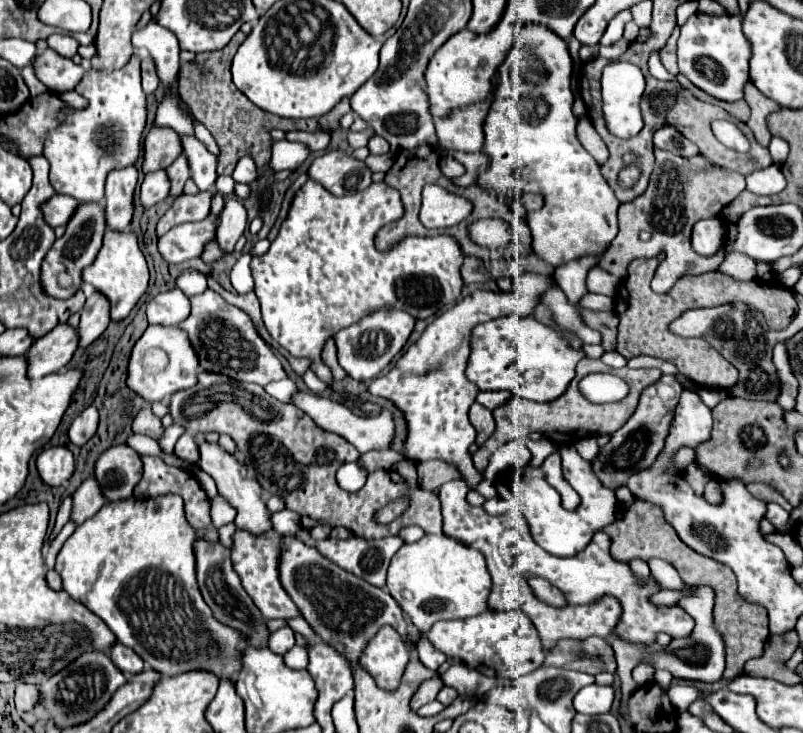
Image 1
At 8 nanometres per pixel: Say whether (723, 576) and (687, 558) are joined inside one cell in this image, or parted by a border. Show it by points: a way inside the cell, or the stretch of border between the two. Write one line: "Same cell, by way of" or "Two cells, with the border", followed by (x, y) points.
Same cell, by way of (705, 572)

